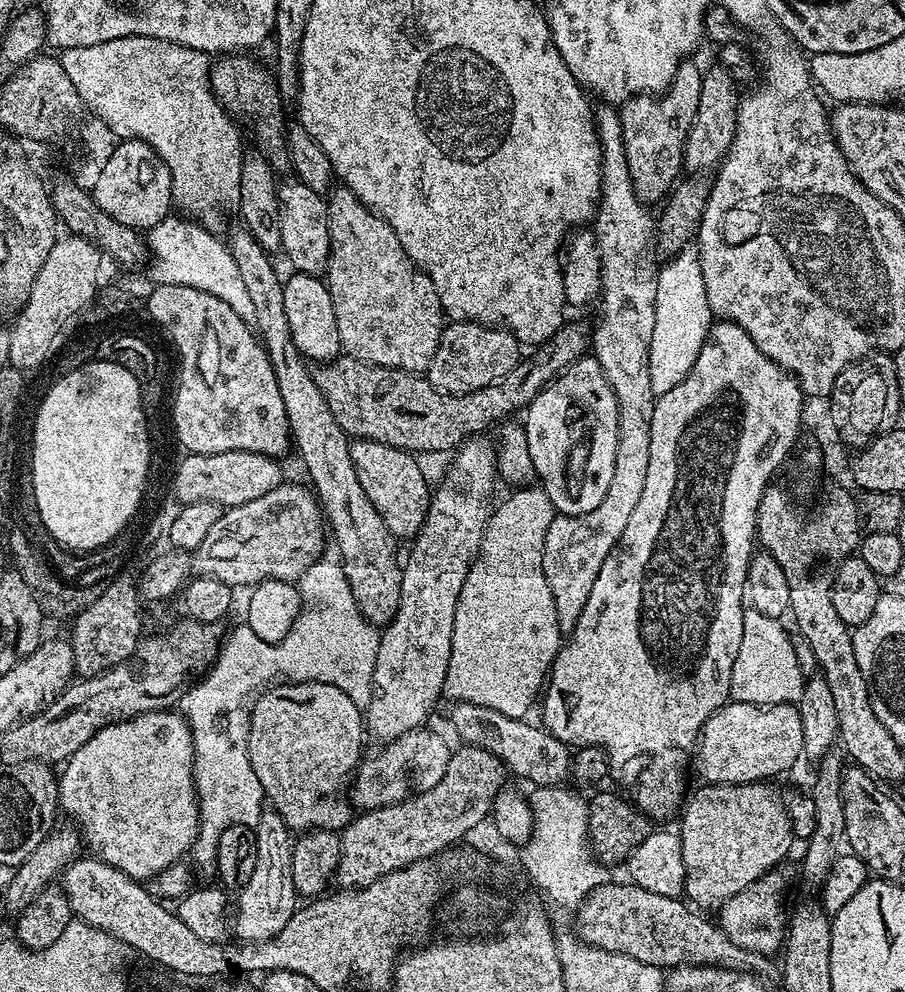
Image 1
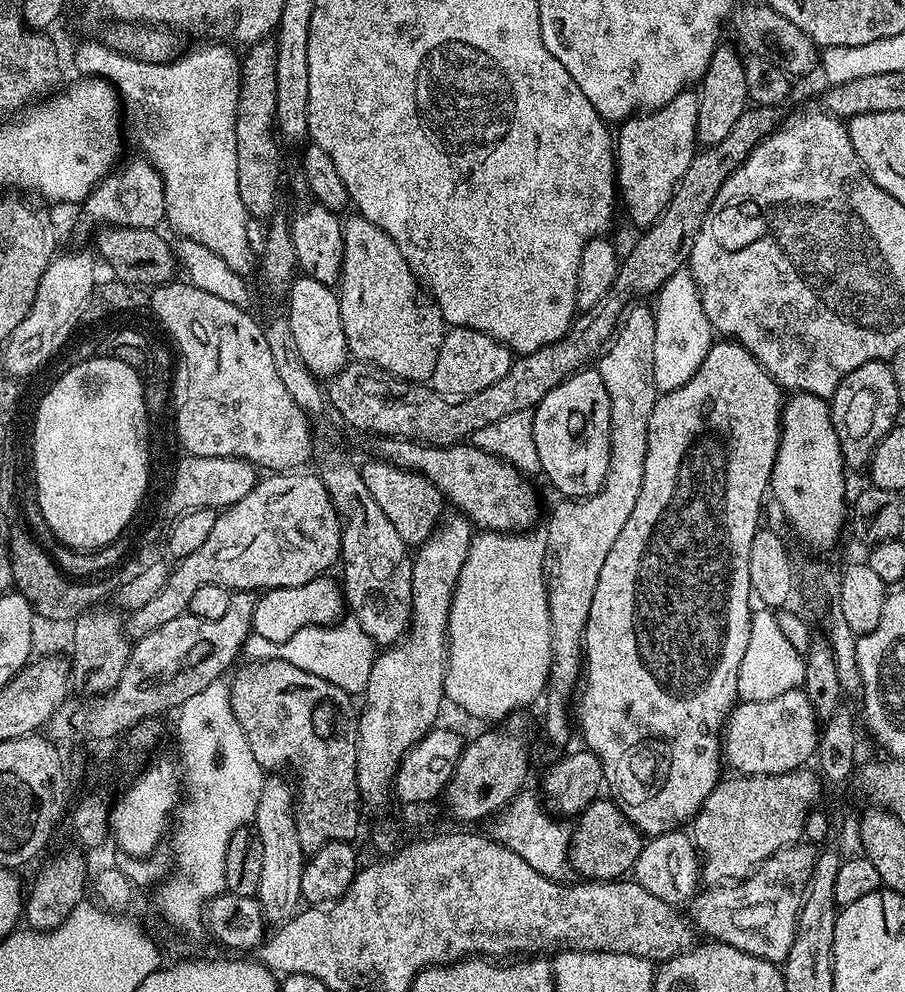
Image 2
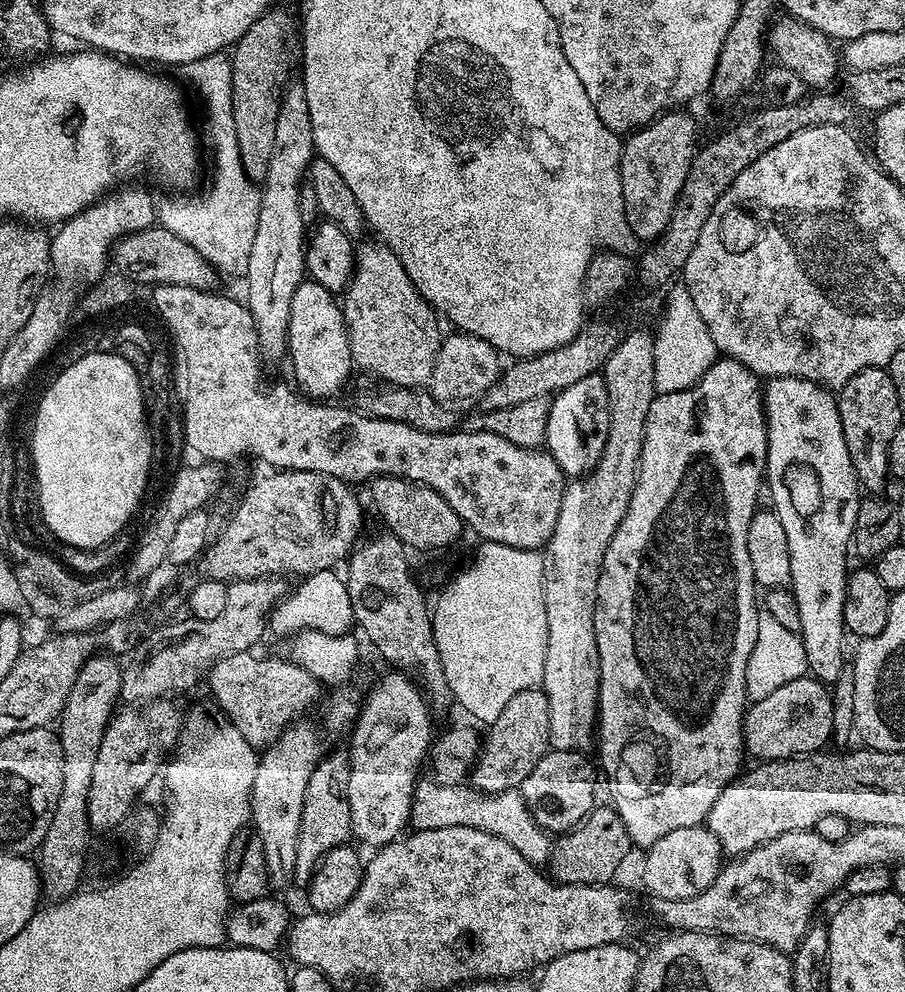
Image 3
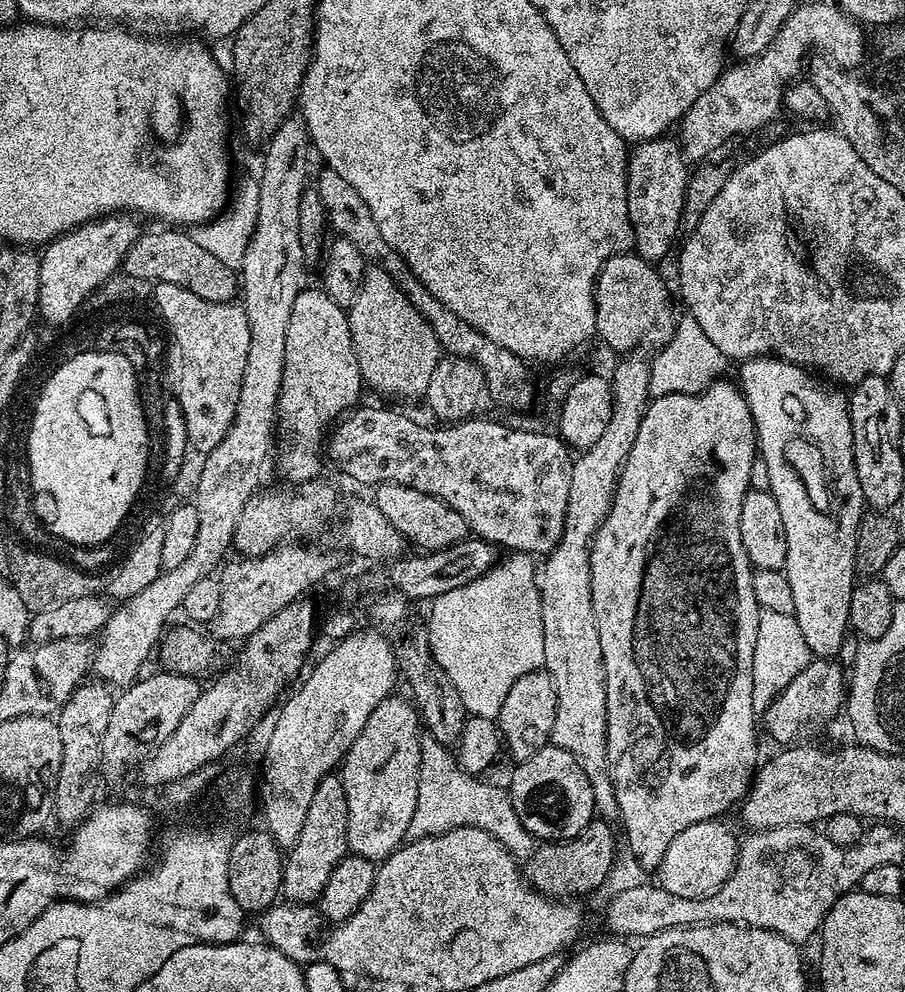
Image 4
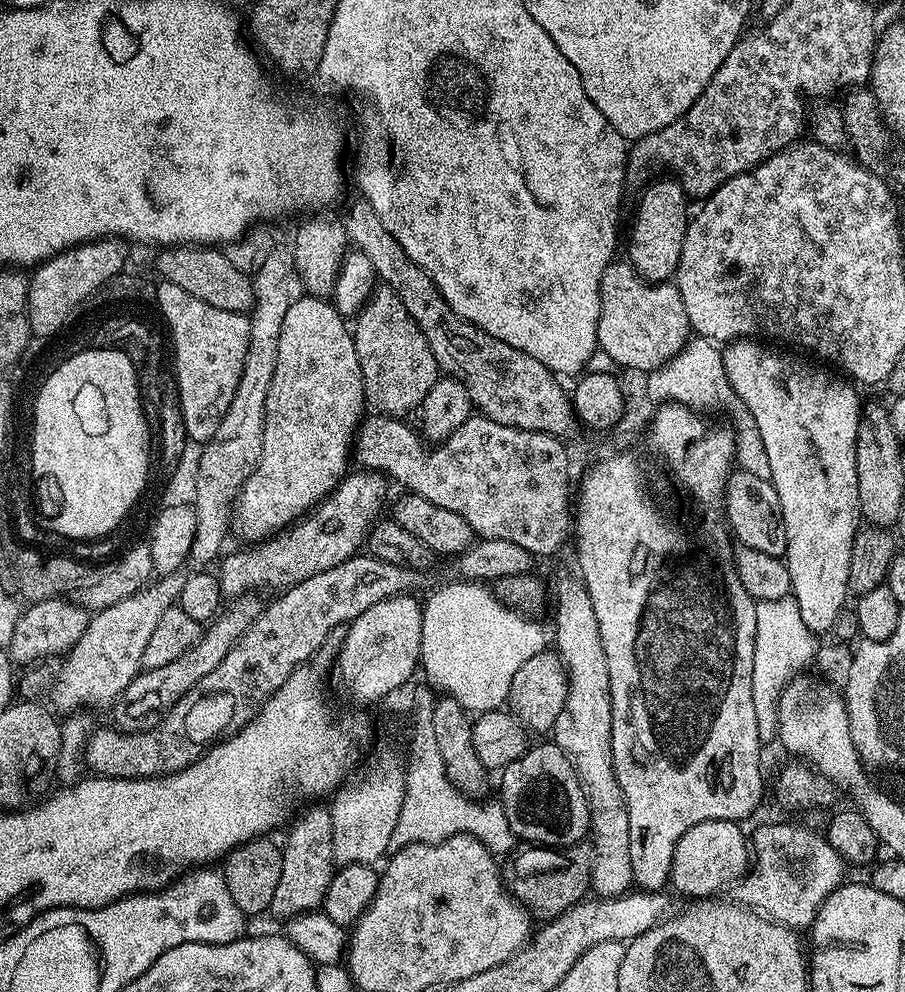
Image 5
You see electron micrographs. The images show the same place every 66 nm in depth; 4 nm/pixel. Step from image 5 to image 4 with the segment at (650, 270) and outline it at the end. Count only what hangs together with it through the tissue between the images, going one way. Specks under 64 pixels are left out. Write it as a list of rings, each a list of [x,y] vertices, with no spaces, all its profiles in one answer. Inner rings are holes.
[[[663,135],[657,136],[655,140],[639,141],[628,153],[628,213],[630,214],[630,226],[634,230],[636,239],[634,252],[635,255],[649,262],[666,259],[668,251],[672,247],[673,249],[677,247],[676,235],[682,232],[684,199],[686,189],[688,189],[690,164],[679,143],[675,139],[668,139],[667,135]]]

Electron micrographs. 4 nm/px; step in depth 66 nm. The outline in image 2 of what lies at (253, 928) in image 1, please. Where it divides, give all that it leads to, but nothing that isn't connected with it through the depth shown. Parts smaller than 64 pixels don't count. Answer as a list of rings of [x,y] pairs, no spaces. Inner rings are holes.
[[[268,778],[264,781],[262,794],[258,794],[254,831],[262,842],[262,876],[258,878],[255,897],[260,901],[265,921],[269,925],[279,926],[292,919],[301,907],[302,870],[306,863],[306,853],[298,842],[294,792],[280,778]]]

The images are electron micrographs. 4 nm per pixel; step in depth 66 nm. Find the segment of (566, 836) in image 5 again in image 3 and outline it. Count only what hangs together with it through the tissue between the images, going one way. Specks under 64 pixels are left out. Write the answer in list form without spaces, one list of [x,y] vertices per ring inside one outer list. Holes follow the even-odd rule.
[[[549,750],[520,783],[520,793],[534,822],[549,834],[571,832],[588,817],[597,803],[592,793],[592,768],[584,756],[587,755],[580,750]]]

